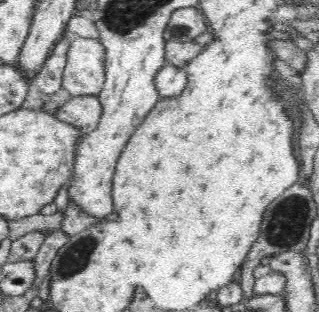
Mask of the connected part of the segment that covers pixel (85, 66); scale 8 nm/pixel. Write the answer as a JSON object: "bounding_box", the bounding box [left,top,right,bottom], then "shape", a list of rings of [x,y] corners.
{"bounding_box":[61,37,104,96],"shape":[[[74,37],[65,51],[61,87],[72,96],[96,95],[104,83],[104,46],[92,37]]]}

